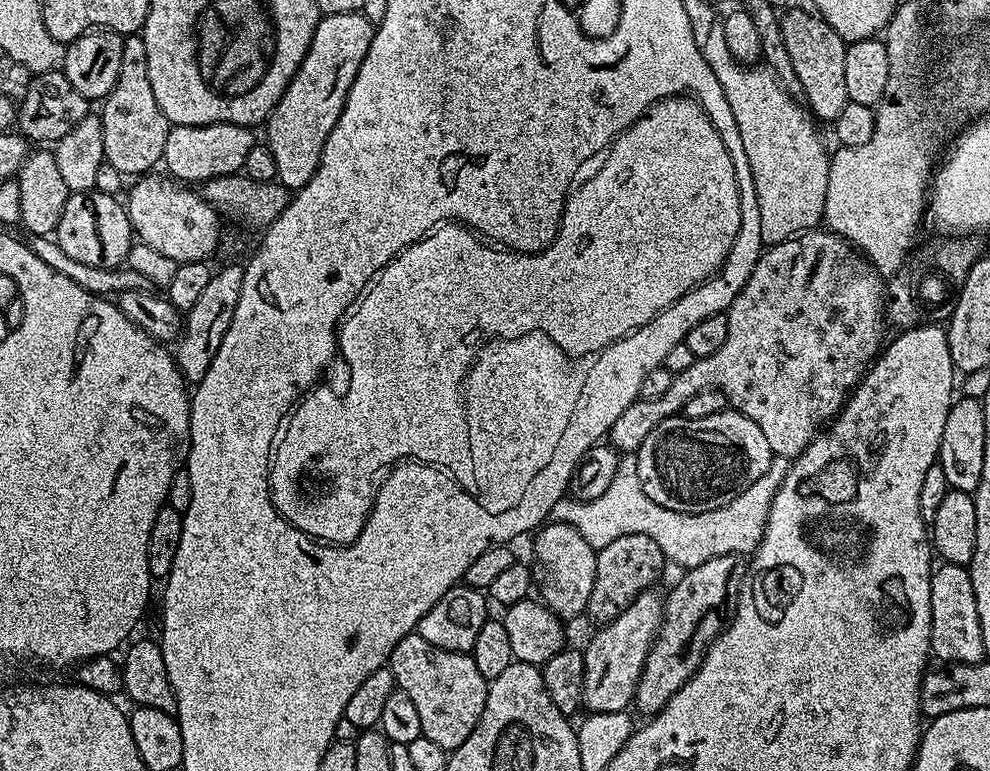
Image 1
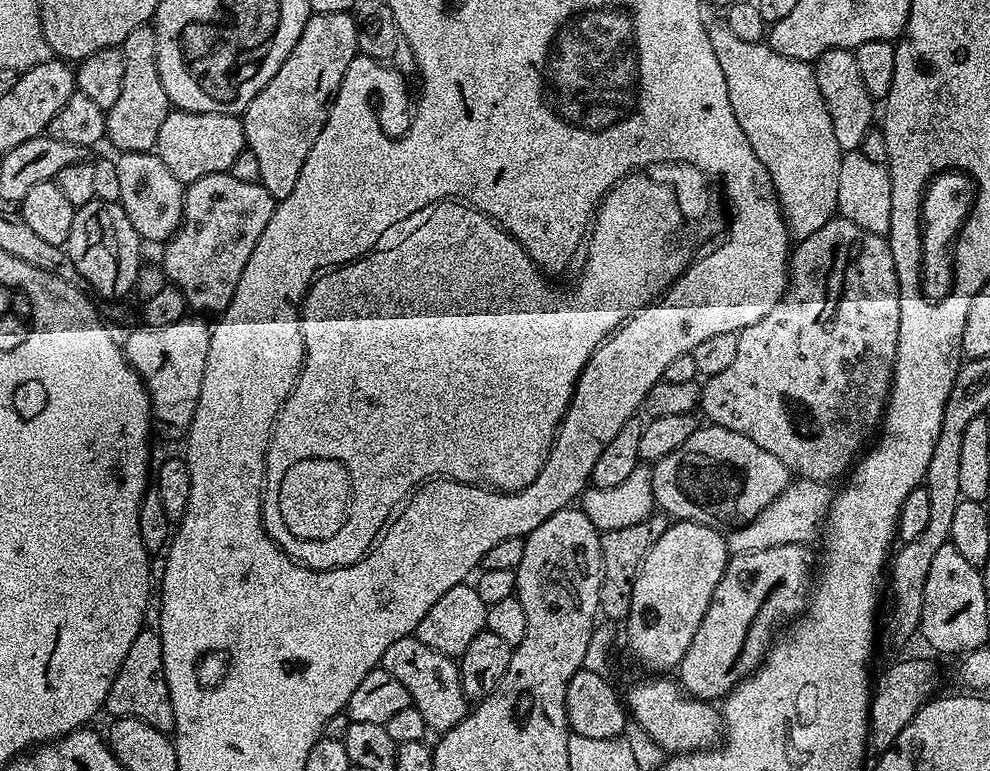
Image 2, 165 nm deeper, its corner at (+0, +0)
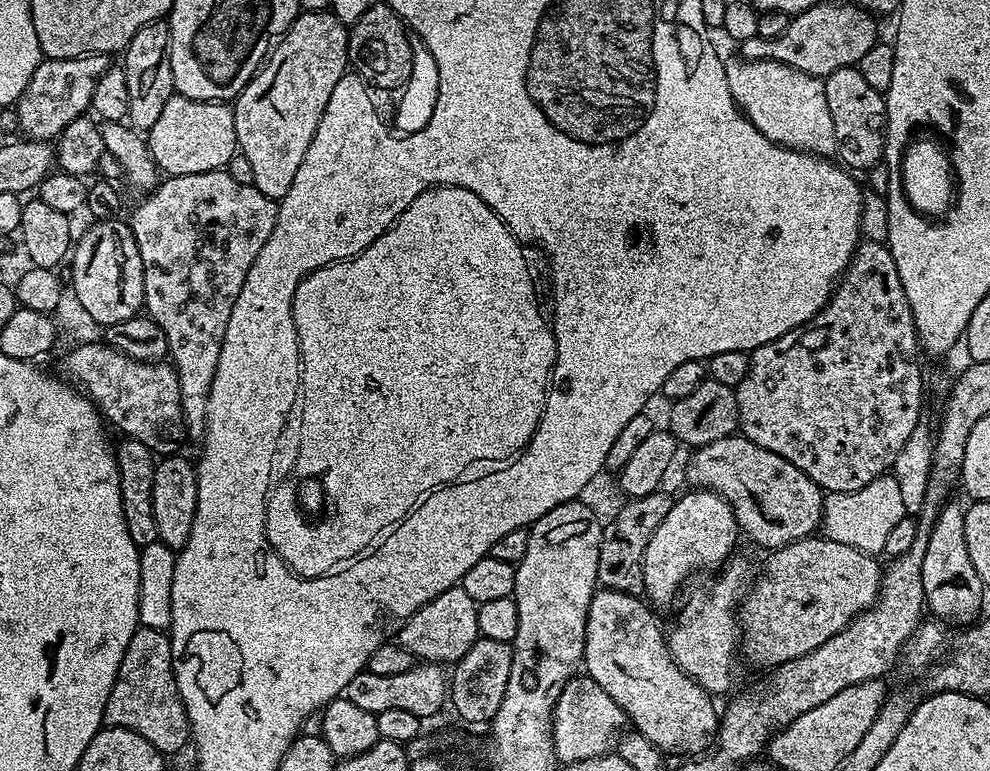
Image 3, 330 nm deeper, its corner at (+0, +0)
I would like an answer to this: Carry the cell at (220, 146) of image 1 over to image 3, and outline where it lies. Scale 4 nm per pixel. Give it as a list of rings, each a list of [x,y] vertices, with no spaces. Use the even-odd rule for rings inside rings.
[[[179,94],[168,99],[158,122],[147,129],[146,139],[154,162],[168,176],[219,172],[227,169],[230,158],[238,151],[234,114],[227,103],[191,100]]]

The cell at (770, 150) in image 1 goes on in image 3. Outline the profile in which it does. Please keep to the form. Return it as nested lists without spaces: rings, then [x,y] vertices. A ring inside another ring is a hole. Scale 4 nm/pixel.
[[[735,59],[724,60],[726,86],[730,86],[736,107],[755,128],[783,148],[811,152],[821,158],[836,156],[834,121],[830,119],[830,106],[826,106],[826,86],[821,77],[773,60]]]

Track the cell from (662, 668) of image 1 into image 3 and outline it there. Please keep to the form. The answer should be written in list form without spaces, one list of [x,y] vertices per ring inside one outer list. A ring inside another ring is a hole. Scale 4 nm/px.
[[[813,534],[804,540],[795,540],[793,544],[787,544],[785,548],[777,548],[769,556],[772,557],[769,558],[768,565],[764,568],[764,577],[761,580],[759,577],[744,593],[744,598],[740,601],[738,609],[738,631],[742,637],[743,659],[745,656],[750,663],[761,664],[762,667],[768,668],[767,670],[775,669],[777,666],[790,662],[794,658],[802,658],[802,654],[810,654],[814,650],[818,650],[818,646],[822,646],[822,642],[834,638],[834,634],[841,632],[847,624],[851,624],[852,619],[866,611],[867,608],[871,608],[879,597],[882,564],[876,561],[879,559],[875,555],[858,550],[854,546],[846,546],[842,542],[829,540],[823,535]]]

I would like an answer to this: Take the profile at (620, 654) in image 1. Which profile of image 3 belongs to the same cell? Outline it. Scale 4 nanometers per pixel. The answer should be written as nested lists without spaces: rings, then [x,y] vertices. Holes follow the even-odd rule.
[[[692,488],[685,496],[677,495],[670,514],[662,518],[662,526],[654,530],[654,538],[650,538],[646,546],[643,595],[653,605],[675,601],[685,581],[696,574],[691,572],[708,568],[711,564],[723,565],[737,551],[736,539],[741,539],[741,536],[734,510],[717,492]]]

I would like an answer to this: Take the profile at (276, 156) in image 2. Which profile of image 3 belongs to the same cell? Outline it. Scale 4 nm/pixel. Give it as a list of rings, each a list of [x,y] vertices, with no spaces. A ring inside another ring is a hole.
[[[330,10],[301,11],[273,47],[260,71],[234,101],[232,113],[238,151],[246,154],[246,159],[254,170],[252,185],[266,194],[268,200],[283,200],[286,190],[294,186],[294,174],[298,174],[298,166],[302,166],[302,158],[314,138],[314,130],[318,130],[318,122],[326,110],[326,102],[330,102],[330,93],[334,91],[334,86],[338,86],[338,78],[349,71],[348,33],[349,29]]]

